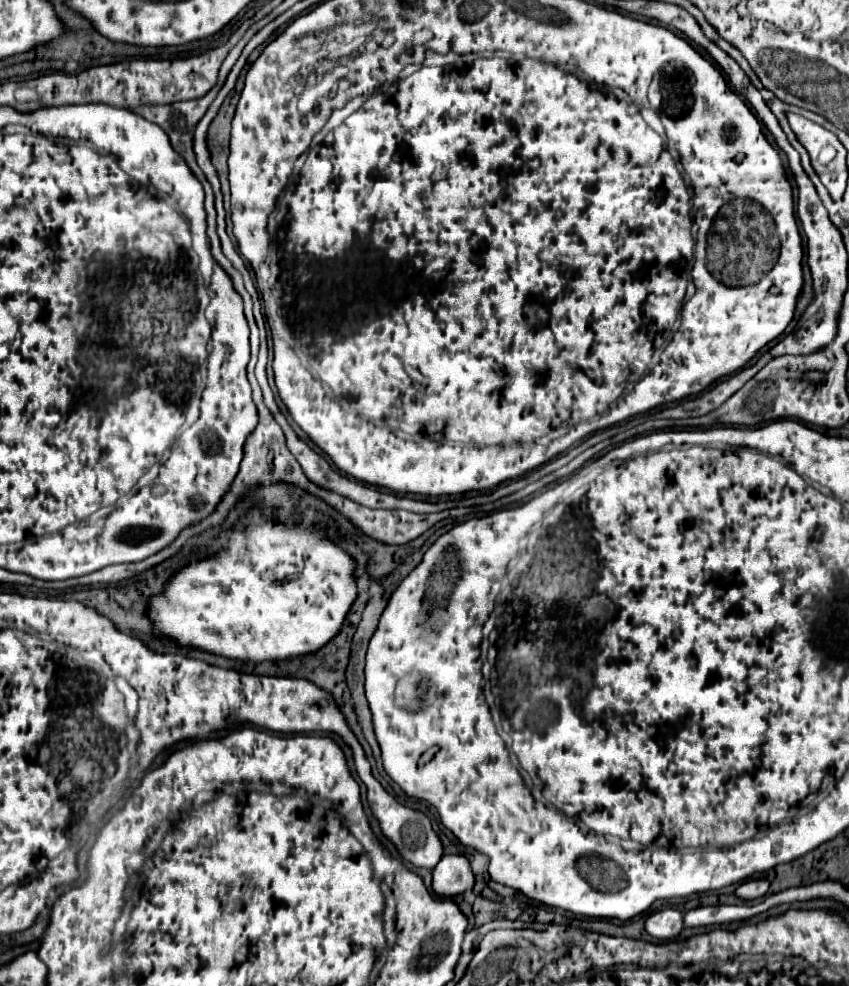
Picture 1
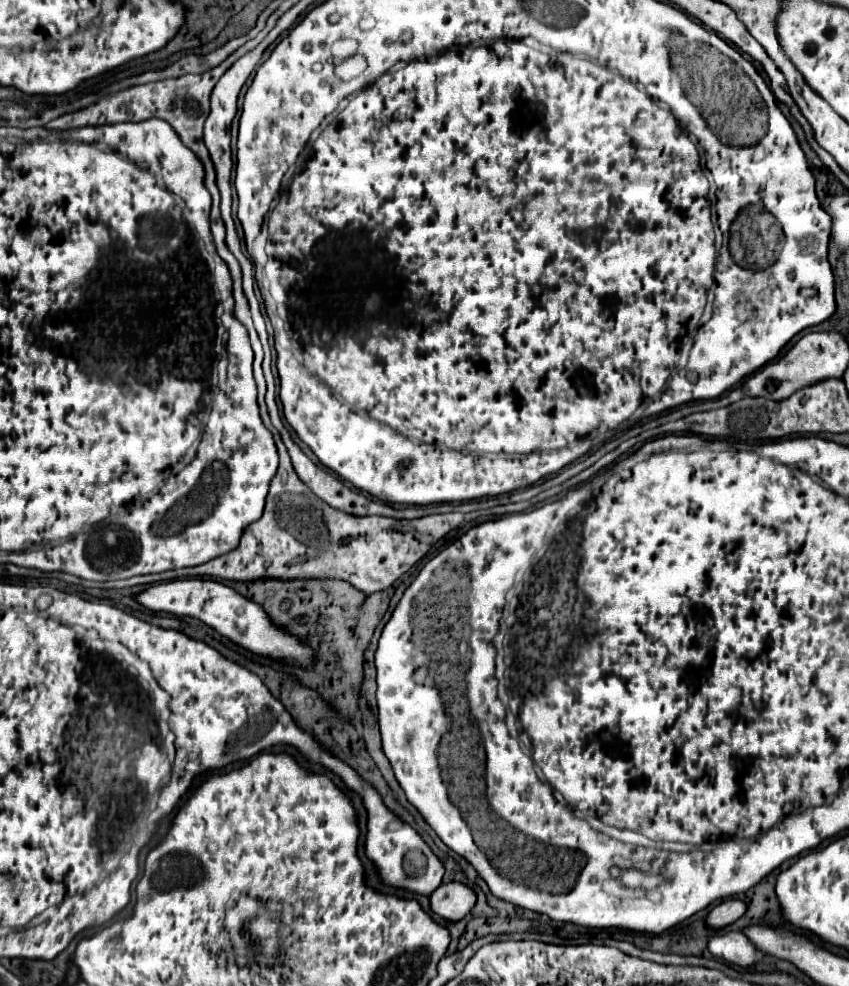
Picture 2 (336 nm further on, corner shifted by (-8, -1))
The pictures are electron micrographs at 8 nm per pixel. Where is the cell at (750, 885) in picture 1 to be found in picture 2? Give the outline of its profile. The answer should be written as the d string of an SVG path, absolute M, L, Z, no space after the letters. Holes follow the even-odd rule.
M730 899L730 901L716 905L708 913L706 921L708 921L710 927L726 927L726 925L734 923L736 919L740 919L744 913L746 913L746 903L738 901L738 899Z

